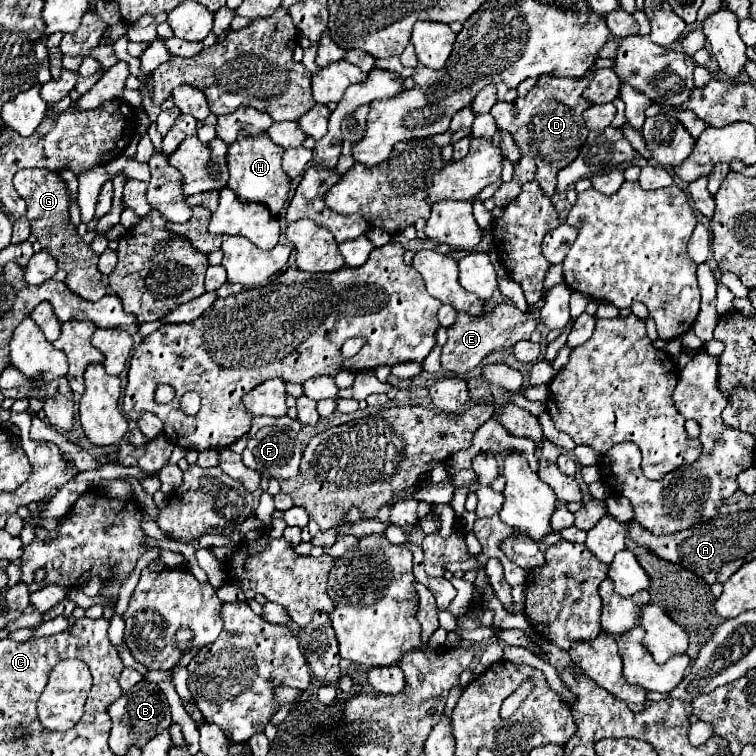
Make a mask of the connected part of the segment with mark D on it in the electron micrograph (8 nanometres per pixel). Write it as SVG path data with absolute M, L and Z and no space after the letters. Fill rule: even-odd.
M591 72L583 78L555 78L545 76L539 78L537 84L525 98L517 98L515 102L497 102L491 110L497 126L513 136L513 142L521 150L521 158L515 164L515 172L511 182L501 184L495 192L495 206L505 208L511 200L517 198L521 186L525 182L537 182L545 196L553 196L557 186L557 170L569 166L573 158L577 158L577 150L581 150L589 130L585 128L583 110L587 110L589 102L581 98L587 82L591 80Z

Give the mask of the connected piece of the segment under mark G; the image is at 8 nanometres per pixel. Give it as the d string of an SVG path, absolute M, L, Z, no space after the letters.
M31 168L31 170L19 170L13 178L15 190L21 198L27 202L27 218L31 222L31 234L37 236L37 242L45 252L49 252L61 270L67 272L65 284L67 288L85 298L85 300L99 300L105 294L105 286L101 284L101 272L97 268L99 256L93 252L93 248L81 240L77 234L77 228L71 224L69 218L69 206L71 206L71 194L65 184L65 180L47 168Z

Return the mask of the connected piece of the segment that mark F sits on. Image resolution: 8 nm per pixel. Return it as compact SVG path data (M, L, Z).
M265 426L249 438L243 450L243 464L263 476L277 480L297 476L301 442L289 426Z

